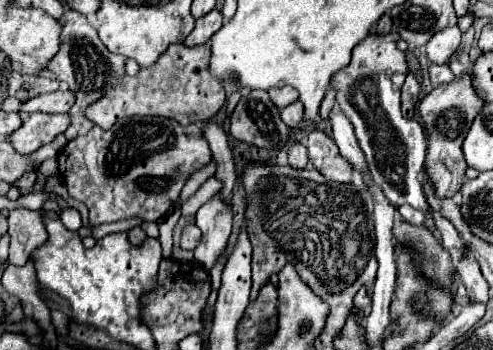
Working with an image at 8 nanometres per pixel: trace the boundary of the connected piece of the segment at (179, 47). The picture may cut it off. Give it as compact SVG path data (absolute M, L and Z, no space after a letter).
M172 43L172 45L168 45L168 49L158 57L158 61L152 67L140 69L140 73L136 77L124 75L120 85L116 85L116 89L112 89L112 93L108 93L108 97L102 97L100 101L92 103L84 113L92 123L96 123L102 129L110 129L118 119L132 117L132 115L168 117L168 119L176 119L180 125L188 125L194 121L204 121L204 117L214 117L220 111L220 107L224 105L224 101L226 101L226 93L224 93L222 83L216 81L216 77L212 77L208 73L208 45L186 47L184 43Z

